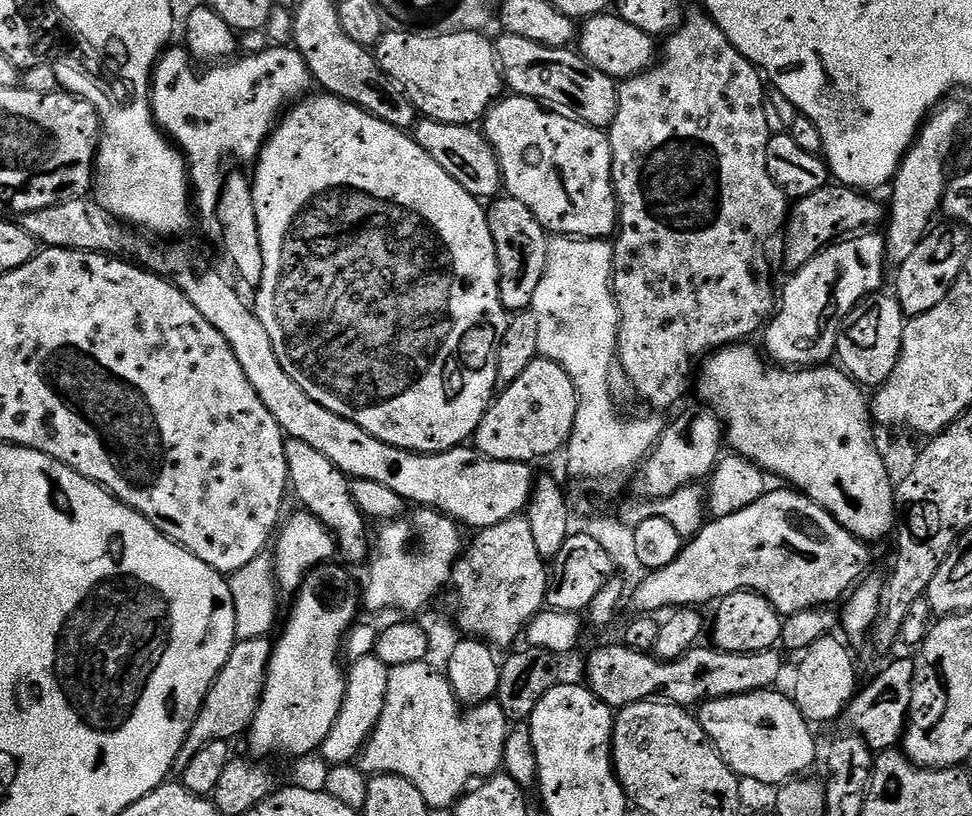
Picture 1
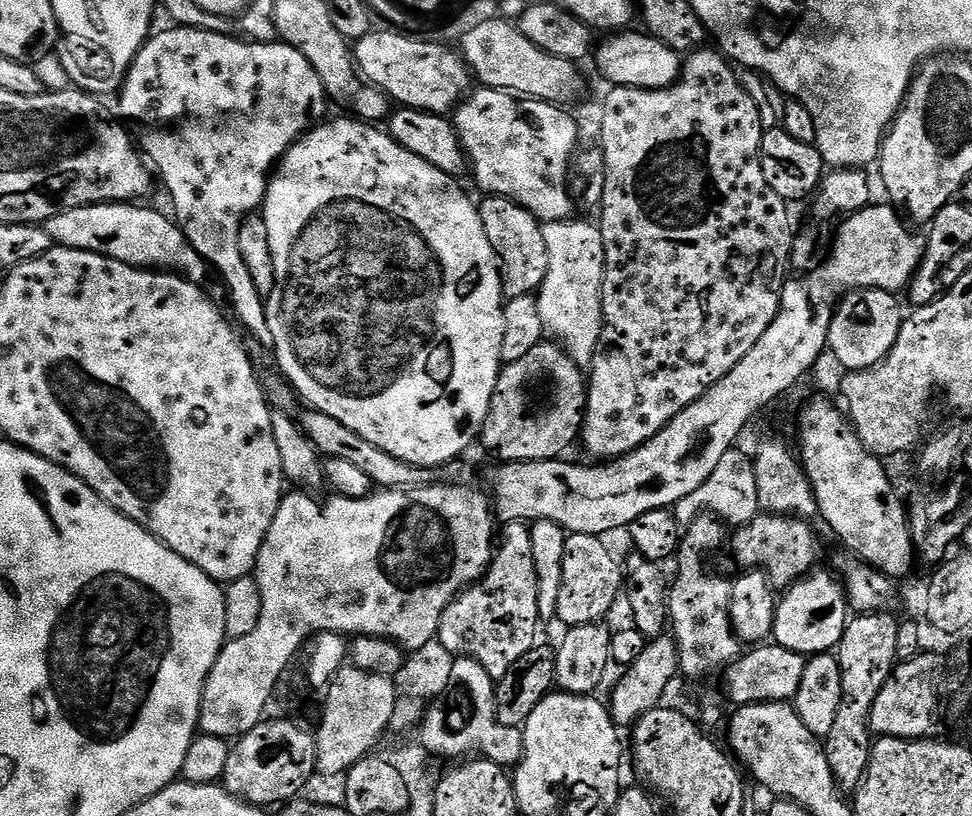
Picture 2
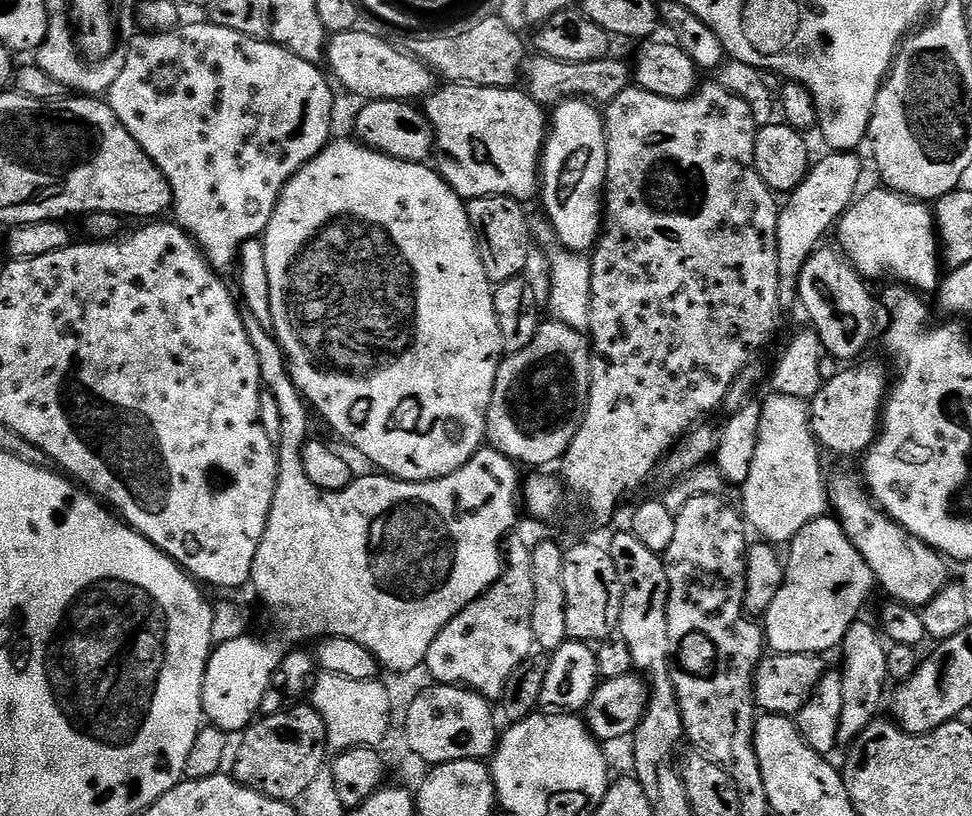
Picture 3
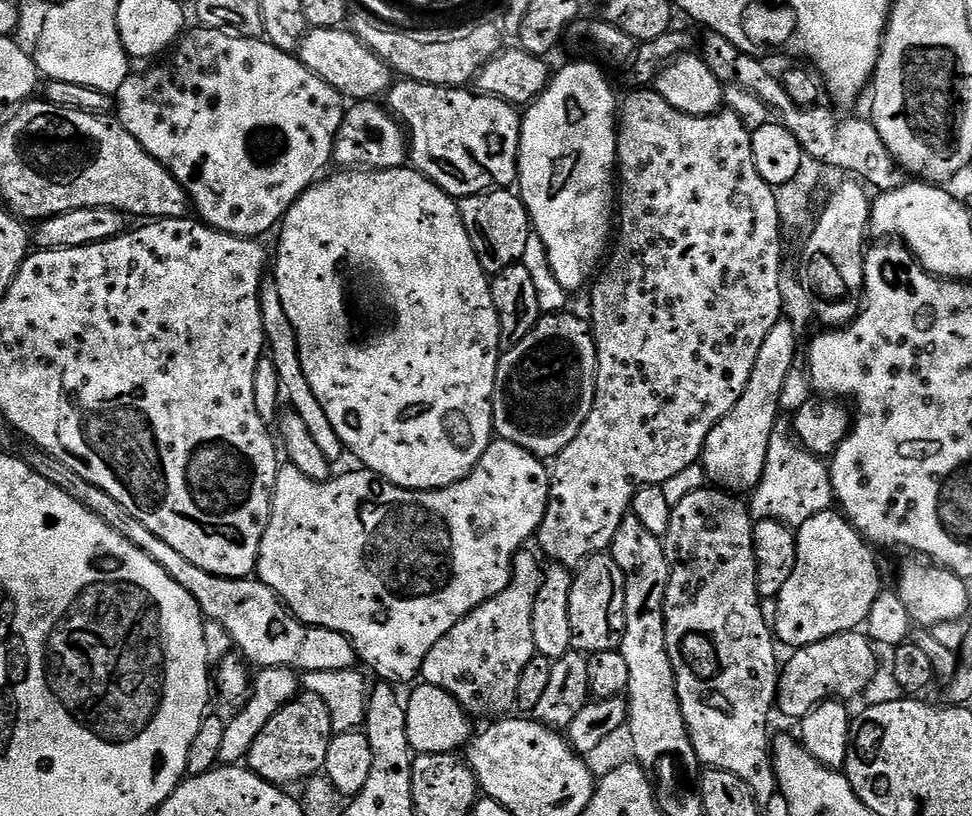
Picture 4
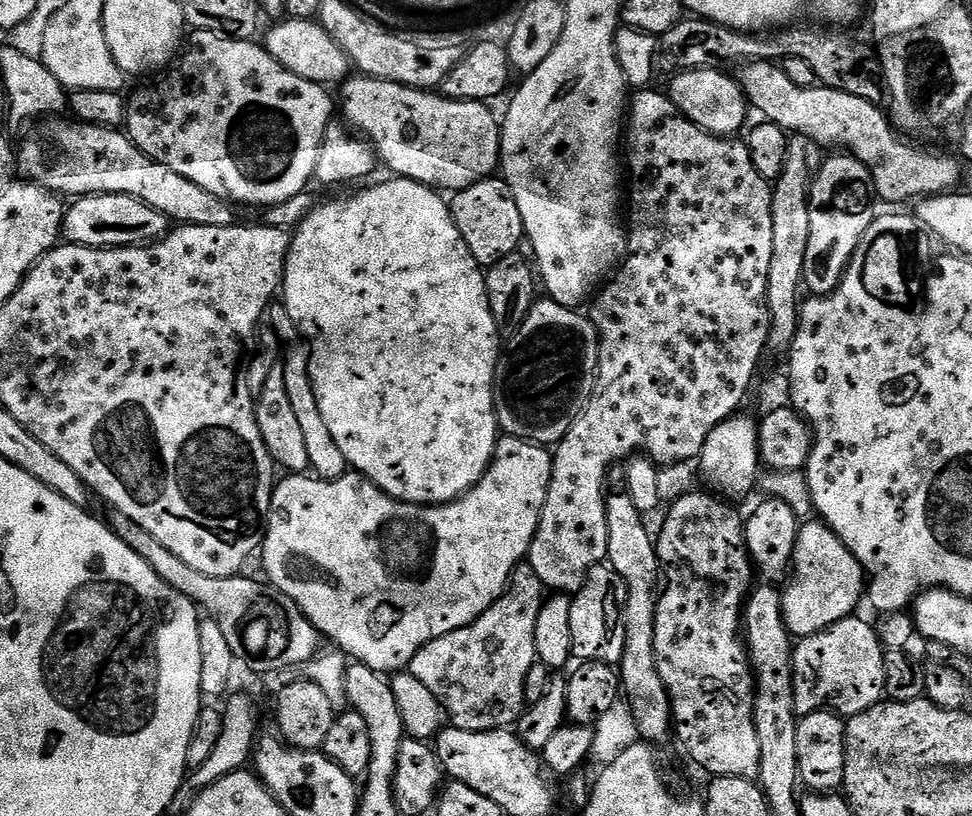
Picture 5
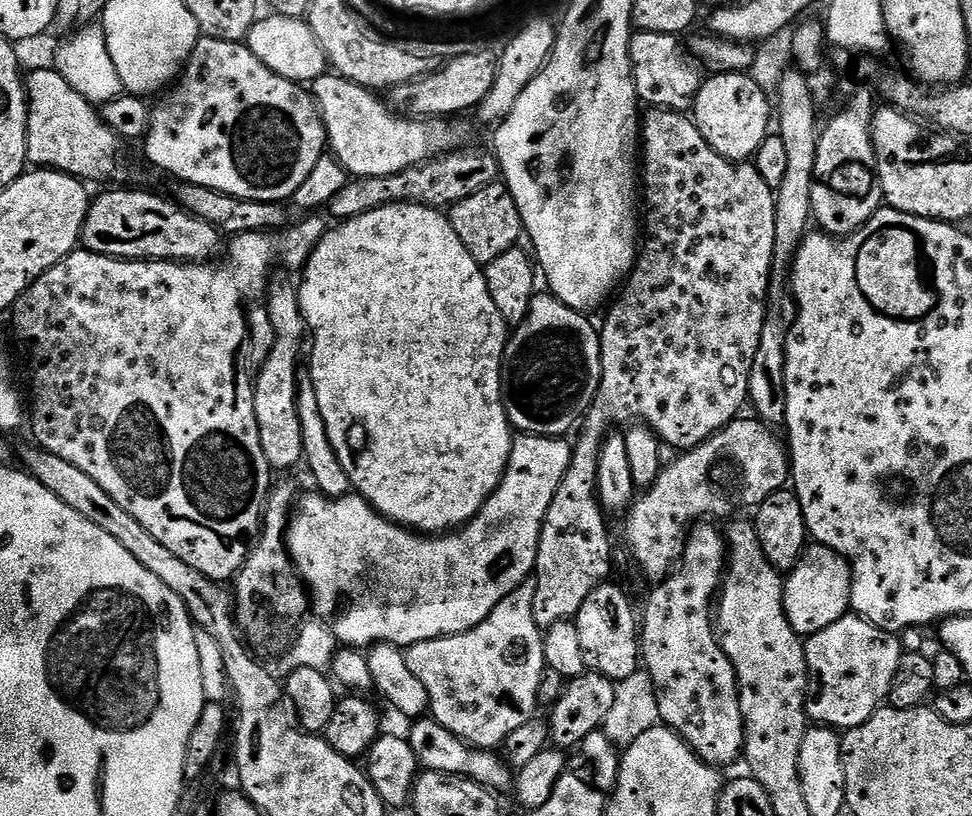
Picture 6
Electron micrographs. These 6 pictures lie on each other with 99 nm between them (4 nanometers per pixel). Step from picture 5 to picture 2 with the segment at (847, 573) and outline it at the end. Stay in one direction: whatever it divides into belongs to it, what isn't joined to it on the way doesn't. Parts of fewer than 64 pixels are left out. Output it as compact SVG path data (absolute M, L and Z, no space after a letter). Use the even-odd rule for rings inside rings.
M813 571L796 581L779 597L771 639L786 650L811 658L839 648L844 628L850 619L848 597L843 583L828 572Z

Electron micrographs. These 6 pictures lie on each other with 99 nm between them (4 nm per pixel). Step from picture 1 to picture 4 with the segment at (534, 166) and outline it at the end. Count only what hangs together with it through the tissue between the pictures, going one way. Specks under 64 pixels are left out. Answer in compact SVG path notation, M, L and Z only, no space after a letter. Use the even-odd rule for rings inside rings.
M400 78L386 93L386 107L406 129L411 167L437 184L448 196L463 198L479 192L508 190L517 183L516 159L520 149L522 116L513 105L493 96L477 94L467 87L439 88Z

